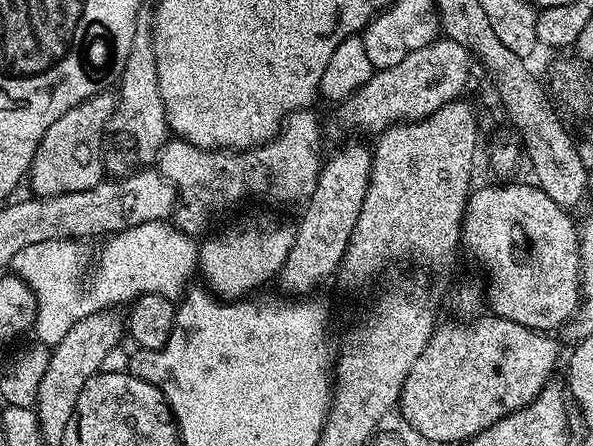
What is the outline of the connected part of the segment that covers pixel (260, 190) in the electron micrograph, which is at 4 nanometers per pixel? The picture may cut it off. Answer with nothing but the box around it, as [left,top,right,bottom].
[158,109,320,235]

